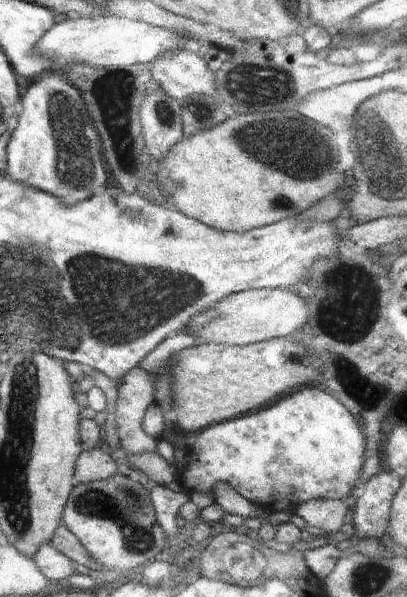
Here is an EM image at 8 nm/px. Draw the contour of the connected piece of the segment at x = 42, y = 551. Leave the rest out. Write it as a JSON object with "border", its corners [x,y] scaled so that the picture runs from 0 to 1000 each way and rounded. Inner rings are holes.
{"border":[[[120,906],[106,908],[79,930],[84,945],[96,956],[128,973],[155,973],[165,970],[184,953],[167,933],[140,923]]]}

